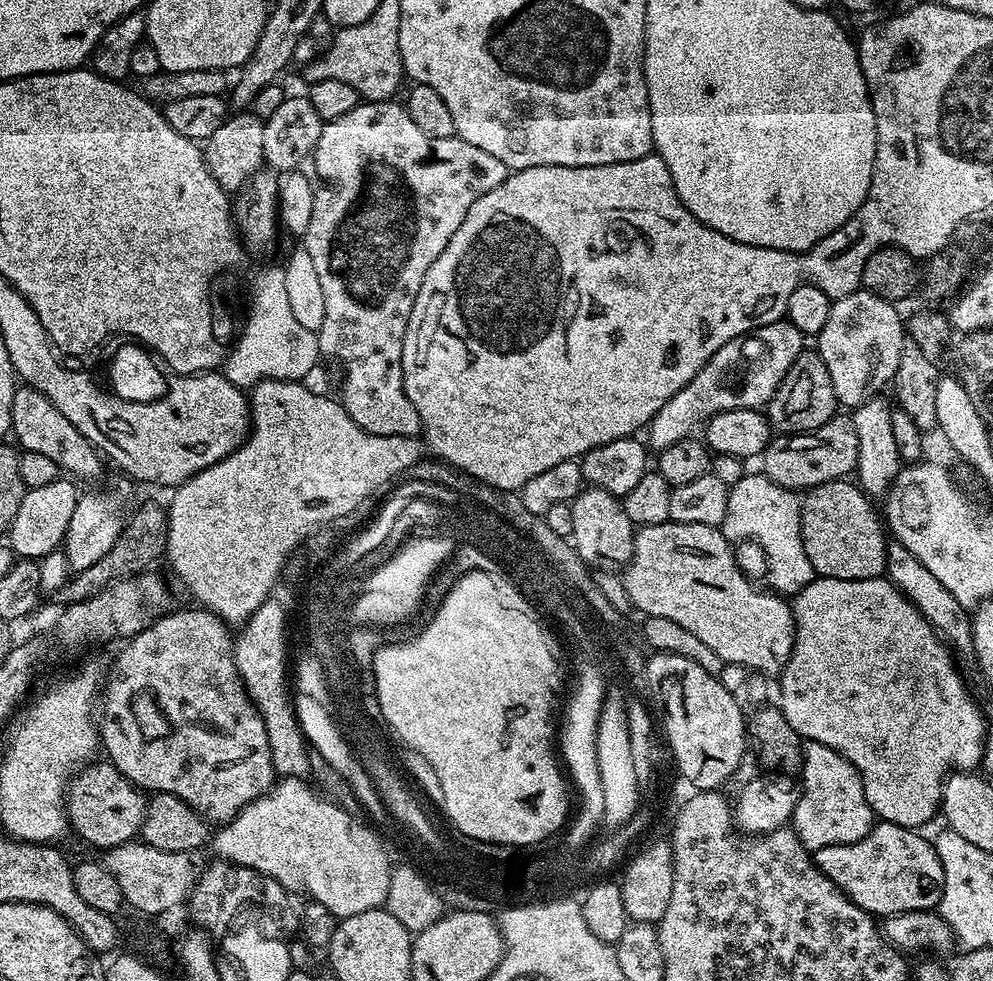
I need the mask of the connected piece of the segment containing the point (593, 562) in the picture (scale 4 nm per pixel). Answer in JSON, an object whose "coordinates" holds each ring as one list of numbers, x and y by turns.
{"coordinates":[[585,487,571,501,574,514,574,530,571,543,589,569,620,570,632,558,632,547,636,532,630,518,626,518,621,497,601,488]]}

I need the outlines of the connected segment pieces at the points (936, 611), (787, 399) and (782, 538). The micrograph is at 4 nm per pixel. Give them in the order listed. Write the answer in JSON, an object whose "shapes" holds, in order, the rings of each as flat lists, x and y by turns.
{"shapes":[[[895,542,889,543,886,576,894,587,931,622,933,630,940,633,940,639,949,648,957,653,972,652,972,622,969,613,956,601,954,594,950,594,950,590,946,590,946,586,942,586,942,582,938,582,938,578,934,578,934,574,930,574,926,566,922,566,922,562,918,562,918,558,914,558,914,554,906,550,906,546]],[[803,351,794,358,794,366,786,370,786,378,782,378,766,409,769,424,780,434,813,432,826,426,837,412,834,382,830,382,830,370,826,370,826,362,822,362,819,351]],[[749,471,741,480,730,485,726,498,726,518,719,530,729,542,753,540,764,555,768,567,768,580,777,593,791,598,801,592,814,579,806,546,802,546,802,496,799,491,778,486,763,471]]]}

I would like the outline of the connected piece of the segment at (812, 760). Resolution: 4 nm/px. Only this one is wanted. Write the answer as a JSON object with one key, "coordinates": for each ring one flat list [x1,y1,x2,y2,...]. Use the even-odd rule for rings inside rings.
{"coordinates":[[808,742,804,744,802,765,802,787,798,806,794,810,790,827,804,843,809,852,815,854,822,846,842,846,858,842,870,834,874,813,866,800,862,778,842,754,830,750,830,746]]}

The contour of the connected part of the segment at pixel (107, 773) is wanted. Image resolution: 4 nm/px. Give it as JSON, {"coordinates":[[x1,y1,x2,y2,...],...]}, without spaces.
{"coordinates":[[111,762,89,763,71,777,66,793,66,815,71,831,99,850,135,841,148,809,148,800]]}

